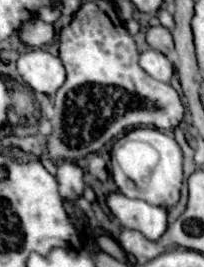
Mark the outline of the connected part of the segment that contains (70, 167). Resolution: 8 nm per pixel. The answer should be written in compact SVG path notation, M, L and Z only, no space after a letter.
M63 160L63 164L59 164L57 168L57 182L59 182L59 194L75 202L85 188L83 168L73 160Z

